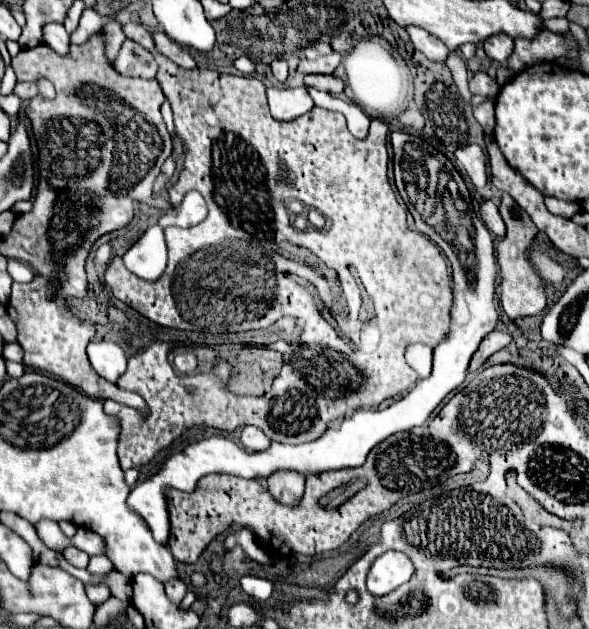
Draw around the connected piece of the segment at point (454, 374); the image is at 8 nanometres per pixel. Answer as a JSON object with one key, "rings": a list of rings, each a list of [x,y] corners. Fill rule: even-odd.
{"rings":[[[410,203],[410,211],[416,219],[416,227],[444,249],[452,267],[454,285],[453,304],[450,310],[450,335],[434,347],[432,375],[428,379],[418,381],[416,387],[408,395],[404,395],[402,399],[398,399],[386,409],[354,411],[354,415],[346,417],[340,425],[328,427],[326,433],[320,435],[316,441],[308,441],[302,445],[284,445],[284,443],[276,445],[274,443],[266,451],[260,451],[260,453],[248,453],[226,437],[210,437],[210,439],[188,445],[184,451],[172,455],[162,465],[158,475],[136,485],[128,497],[128,509],[138,513],[148,523],[156,543],[168,545],[168,539],[170,539],[170,515],[166,503],[166,489],[174,488],[192,493],[196,489],[196,483],[208,473],[227,473],[244,479],[260,479],[260,477],[270,477],[276,471],[296,471],[296,473],[302,473],[304,477],[310,477],[310,475],[320,475],[326,471],[360,467],[364,465],[372,447],[376,447],[378,443],[382,443],[394,433],[410,431],[422,425],[430,417],[430,413],[440,405],[440,401],[450,391],[454,391],[456,387],[464,383],[474,351],[478,349],[480,341],[496,327],[496,321],[498,321],[498,313],[494,307],[496,261],[492,255],[492,235],[488,227],[476,219],[476,239],[470,237],[470,245],[460,245],[462,249],[468,247],[466,255],[470,257],[460,257],[462,253],[454,245],[456,241],[444,239],[432,225],[428,225],[422,219],[422,215],[414,209],[412,203]]]}

